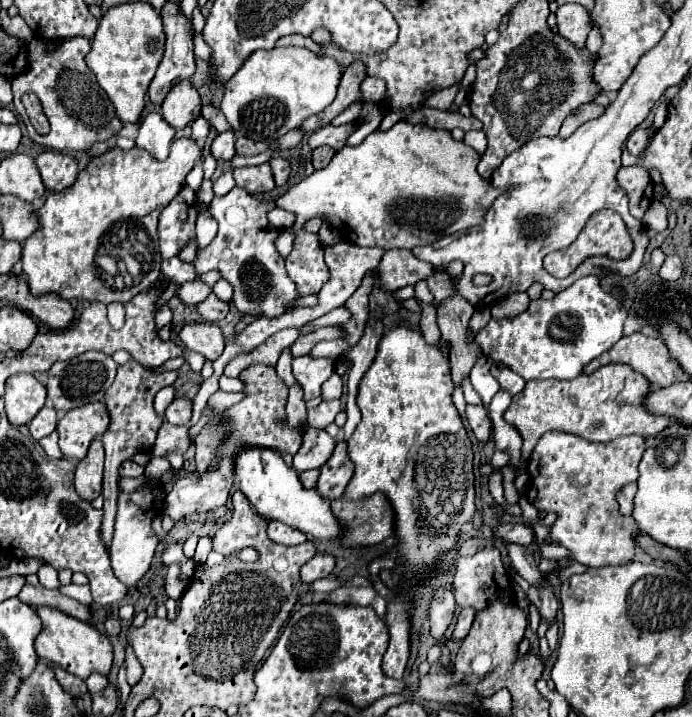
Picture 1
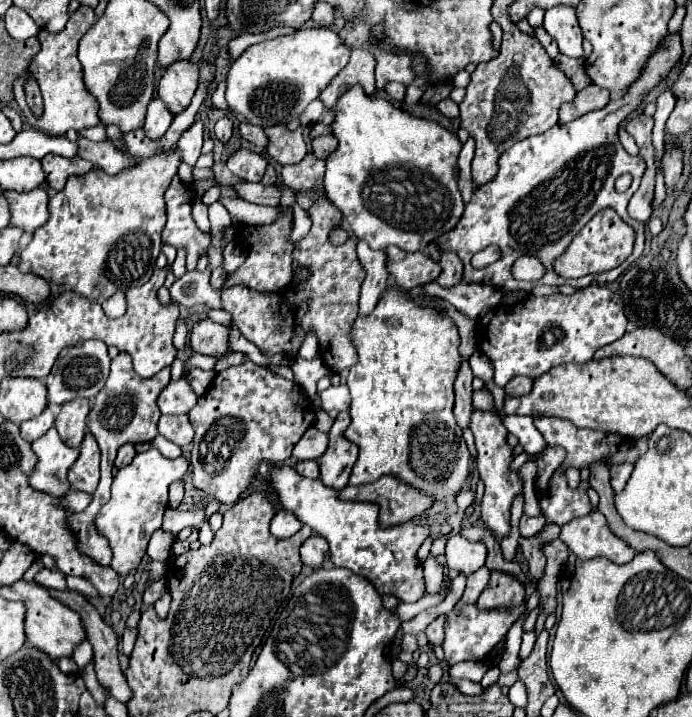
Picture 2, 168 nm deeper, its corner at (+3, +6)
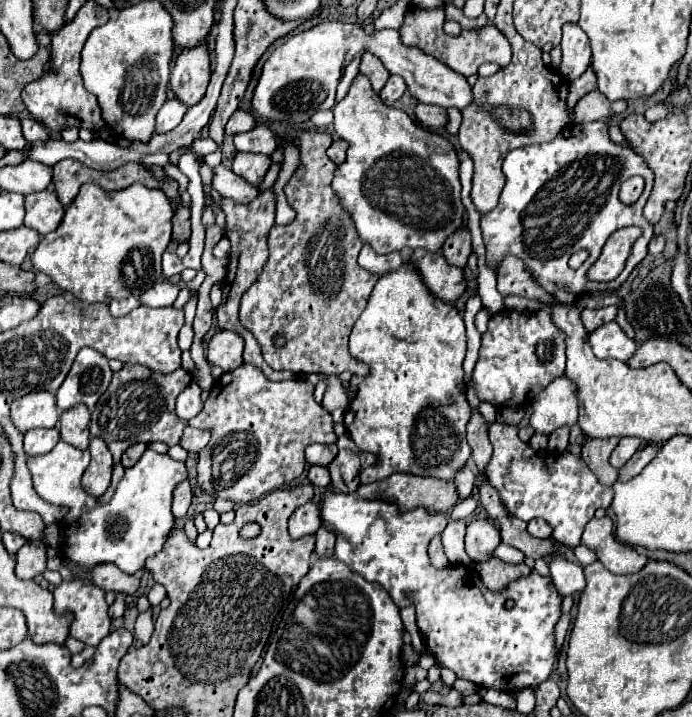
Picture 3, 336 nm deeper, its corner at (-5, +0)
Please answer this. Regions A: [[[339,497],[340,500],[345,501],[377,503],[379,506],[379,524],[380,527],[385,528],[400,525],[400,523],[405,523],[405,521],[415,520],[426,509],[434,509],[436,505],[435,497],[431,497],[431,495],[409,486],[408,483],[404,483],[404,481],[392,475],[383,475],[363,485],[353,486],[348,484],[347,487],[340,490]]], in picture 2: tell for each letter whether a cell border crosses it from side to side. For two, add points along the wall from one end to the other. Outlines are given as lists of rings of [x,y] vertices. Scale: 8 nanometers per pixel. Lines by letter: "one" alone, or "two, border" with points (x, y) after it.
A: one

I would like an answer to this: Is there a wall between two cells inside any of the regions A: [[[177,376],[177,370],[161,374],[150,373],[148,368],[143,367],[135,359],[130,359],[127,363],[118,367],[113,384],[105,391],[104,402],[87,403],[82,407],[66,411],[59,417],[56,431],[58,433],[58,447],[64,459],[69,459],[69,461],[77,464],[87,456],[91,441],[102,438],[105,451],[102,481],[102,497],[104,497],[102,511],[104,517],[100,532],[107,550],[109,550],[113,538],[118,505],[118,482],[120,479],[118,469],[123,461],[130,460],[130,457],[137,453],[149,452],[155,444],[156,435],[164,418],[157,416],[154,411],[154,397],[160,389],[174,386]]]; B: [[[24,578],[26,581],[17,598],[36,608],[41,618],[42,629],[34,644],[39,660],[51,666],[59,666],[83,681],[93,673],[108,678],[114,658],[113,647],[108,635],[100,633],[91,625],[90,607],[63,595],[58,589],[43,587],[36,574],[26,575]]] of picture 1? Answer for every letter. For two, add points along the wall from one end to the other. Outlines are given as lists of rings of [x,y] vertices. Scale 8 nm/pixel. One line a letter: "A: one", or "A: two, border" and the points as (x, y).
A: two, border (104, 402), (103, 404), (109, 416), (109, 424), (102, 437)
B: two, border (36, 608), (39, 606), (49, 606), (89, 622)

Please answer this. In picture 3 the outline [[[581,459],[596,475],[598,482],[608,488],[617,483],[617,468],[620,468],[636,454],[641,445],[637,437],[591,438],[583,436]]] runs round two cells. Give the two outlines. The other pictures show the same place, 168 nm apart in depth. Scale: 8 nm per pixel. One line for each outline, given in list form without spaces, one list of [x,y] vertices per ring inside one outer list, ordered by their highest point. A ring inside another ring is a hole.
[[[583,436],[579,442],[582,447],[581,459],[596,475],[598,482],[608,488],[613,488],[617,483],[617,468],[612,468],[610,459],[619,441],[618,437],[591,438]]]
[[[624,437],[620,438],[618,446],[616,446],[616,450],[612,452],[610,464],[612,464],[612,468],[620,468],[632,457],[632,455],[636,454],[636,451],[639,449],[641,445],[641,439],[637,437]]]

